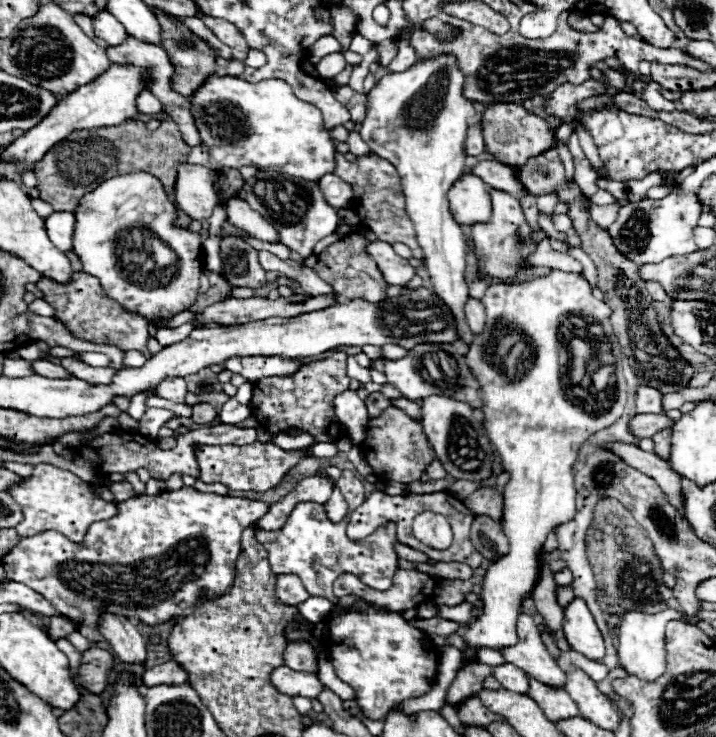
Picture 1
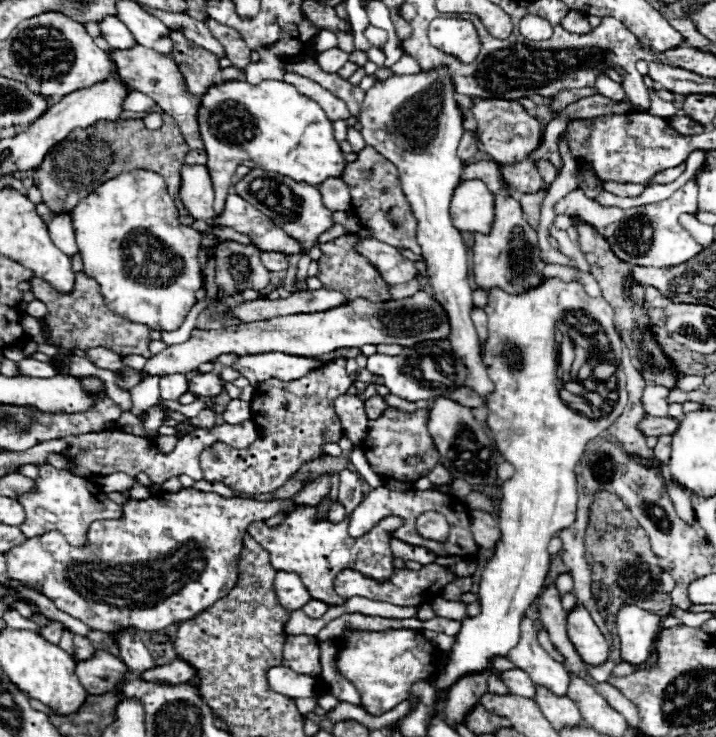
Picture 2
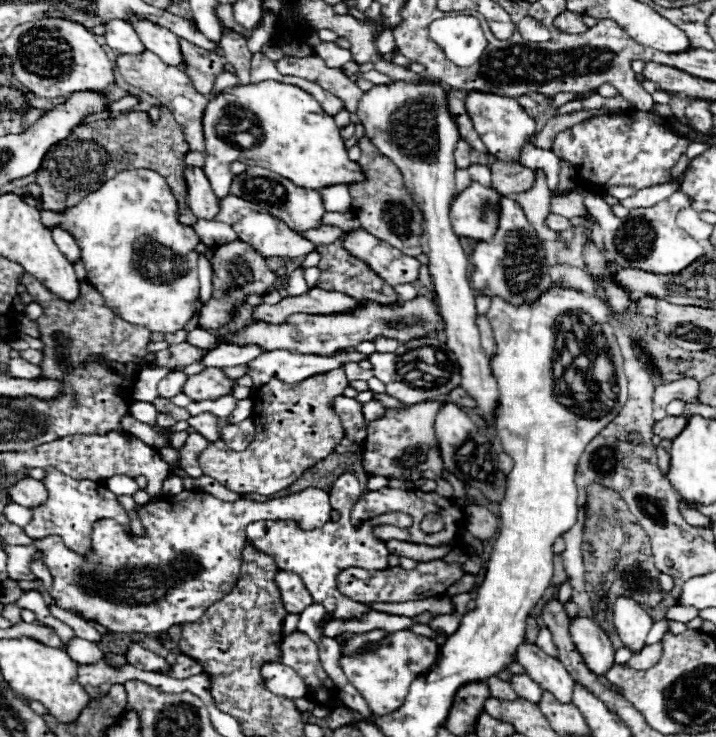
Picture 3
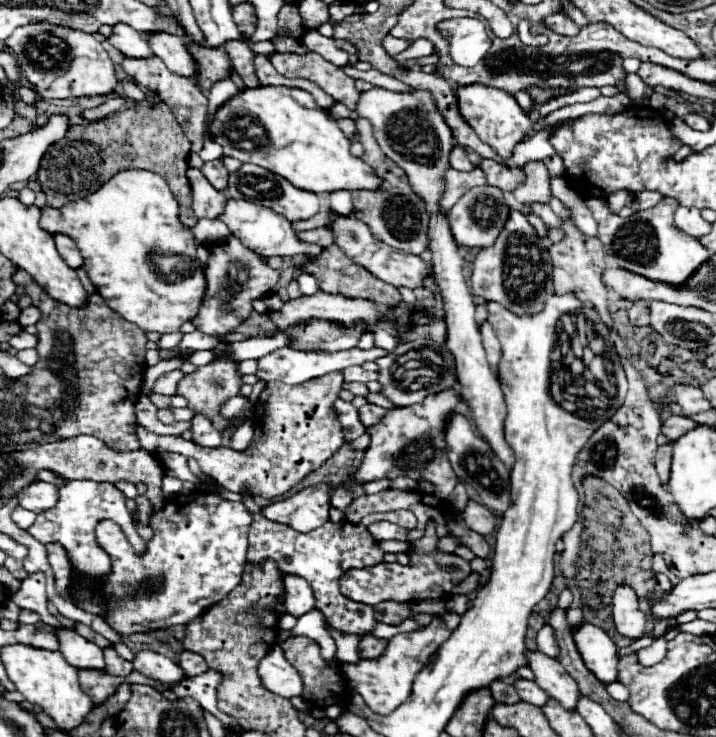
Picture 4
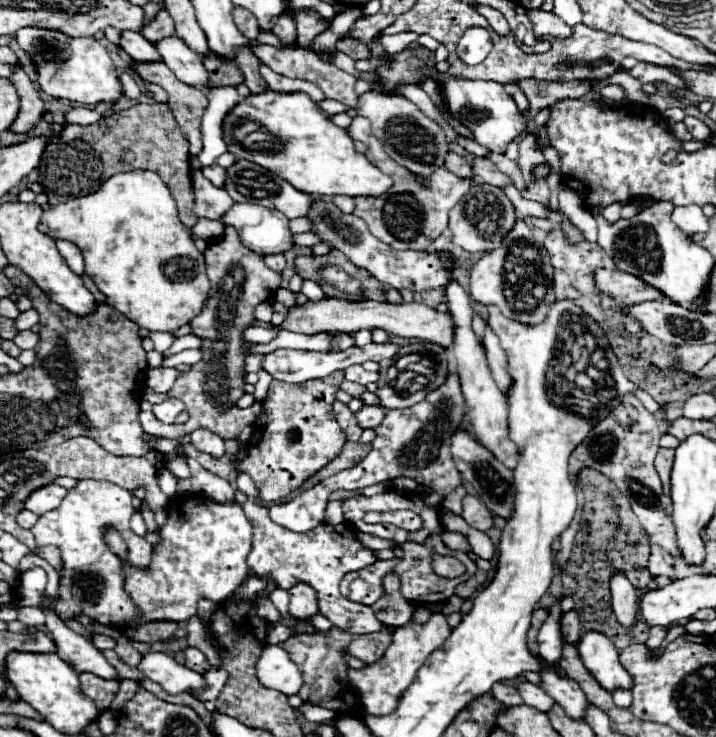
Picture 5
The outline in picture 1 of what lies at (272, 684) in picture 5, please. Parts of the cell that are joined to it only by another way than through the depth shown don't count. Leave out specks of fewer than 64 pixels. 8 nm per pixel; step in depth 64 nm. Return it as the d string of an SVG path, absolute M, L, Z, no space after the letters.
M288 666L276 668L270 674L270 680L274 688L282 694L288 696L304 696L304 698L316 698L322 692L322 684L316 674L306 674L306 672L294 672Z

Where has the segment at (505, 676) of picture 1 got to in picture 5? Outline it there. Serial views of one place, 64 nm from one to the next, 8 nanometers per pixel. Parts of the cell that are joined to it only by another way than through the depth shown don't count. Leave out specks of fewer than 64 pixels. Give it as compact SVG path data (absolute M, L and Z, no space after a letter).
M524 682L518 686L518 692L524 700L526 706L532 706L532 708L538 708L540 712L550 712L550 706L554 706L554 700L542 692L540 686L532 684L532 682Z

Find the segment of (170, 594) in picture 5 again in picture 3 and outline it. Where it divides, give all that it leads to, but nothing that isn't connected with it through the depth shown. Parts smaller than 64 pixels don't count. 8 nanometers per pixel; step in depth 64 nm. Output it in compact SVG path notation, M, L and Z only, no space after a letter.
M306 488L286 498L274 498L270 502L236 500L222 502L206 492L184 490L176 496L164 496L162 502L150 502L138 508L140 520L146 528L144 536L128 536L124 528L110 518L94 522L92 528L92 554L82 558L62 544L58 536L46 536L38 540L38 548L46 552L46 566L52 574L52 590L56 606L64 610L76 610L86 618L98 620L110 632L164 632L170 626L198 620L208 606L224 598L236 586L240 578L242 552L246 546L246 526L256 520L294 520L302 530L320 528L330 520L330 500L320 488Z

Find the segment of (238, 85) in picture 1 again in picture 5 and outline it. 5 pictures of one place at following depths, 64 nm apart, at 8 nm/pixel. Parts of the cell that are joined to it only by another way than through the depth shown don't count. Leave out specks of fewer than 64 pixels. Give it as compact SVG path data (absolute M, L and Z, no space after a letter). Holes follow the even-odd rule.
M264 92L252 94L242 104L238 104L224 122L226 144L232 146L232 152L238 158L246 158L256 162L270 172L282 176L294 188L306 194L324 194L324 196L382 196L392 186L390 176L382 174L374 164L368 162L364 154L358 154L354 148L354 140L348 136L346 130L338 128L328 120L328 114L318 108L306 94L278 94L278 92ZM212 164L212 166L204 168L204 170L202 170L202 174L204 174L204 176L206 176L214 186L218 186L218 188L222 188L222 186L224 186L226 170L224 170L224 168L220 168L218 164Z

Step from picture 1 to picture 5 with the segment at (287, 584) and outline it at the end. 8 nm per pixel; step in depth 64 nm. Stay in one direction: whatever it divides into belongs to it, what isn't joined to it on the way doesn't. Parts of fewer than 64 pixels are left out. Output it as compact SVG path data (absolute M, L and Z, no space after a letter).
M296 584L288 590L290 594L290 614L296 618L308 618L318 614L318 598L310 584Z

